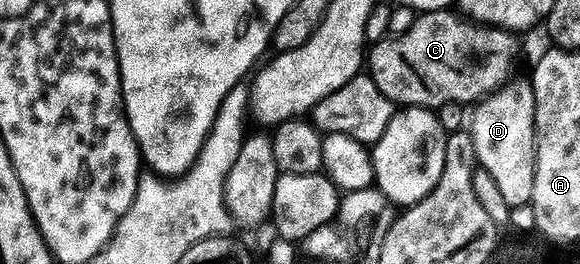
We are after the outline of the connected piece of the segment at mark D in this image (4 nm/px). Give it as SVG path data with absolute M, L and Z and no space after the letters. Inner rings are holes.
M510 82L492 96L480 101L473 110L471 135L478 165L485 168L491 178L495 178L495 183L510 208L530 203L537 161L535 94L532 83Z

